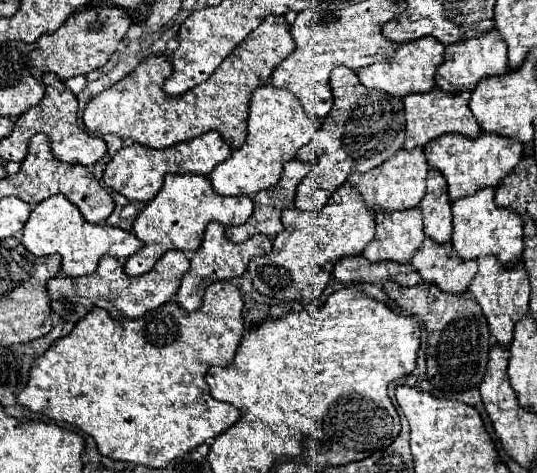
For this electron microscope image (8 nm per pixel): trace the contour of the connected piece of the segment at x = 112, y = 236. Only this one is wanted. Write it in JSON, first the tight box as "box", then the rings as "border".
{"box":[21,194,143,278],"border":[[[55,194],[47,200],[39,202],[31,210],[31,218],[27,220],[27,224],[21,232],[21,242],[35,256],[61,254],[61,258],[63,258],[61,270],[71,278],[93,274],[97,270],[99,260],[107,254],[125,262],[131,254],[135,254],[137,250],[143,248],[143,242],[127,230],[87,222],[83,218],[83,214],[79,212],[79,208],[73,202],[69,202],[63,194]]]}

